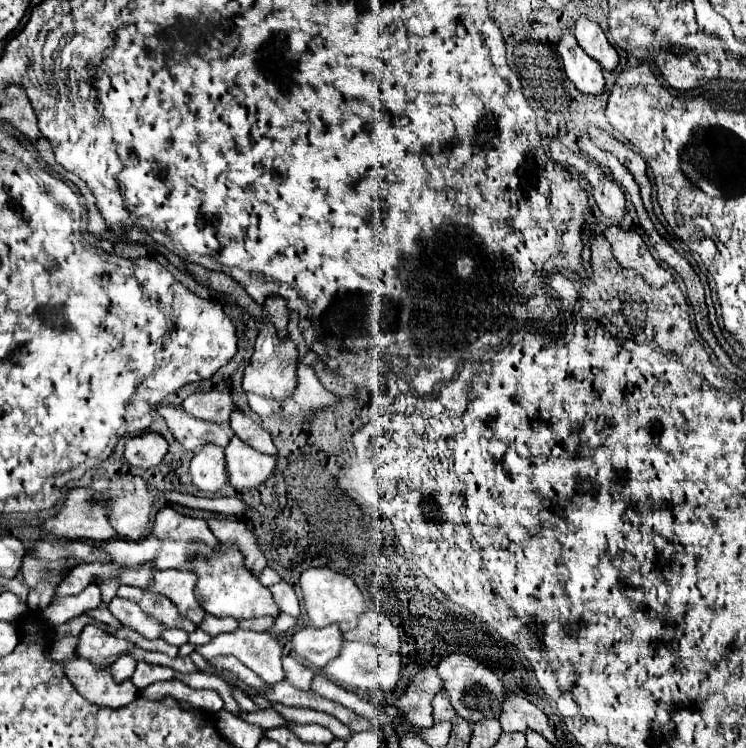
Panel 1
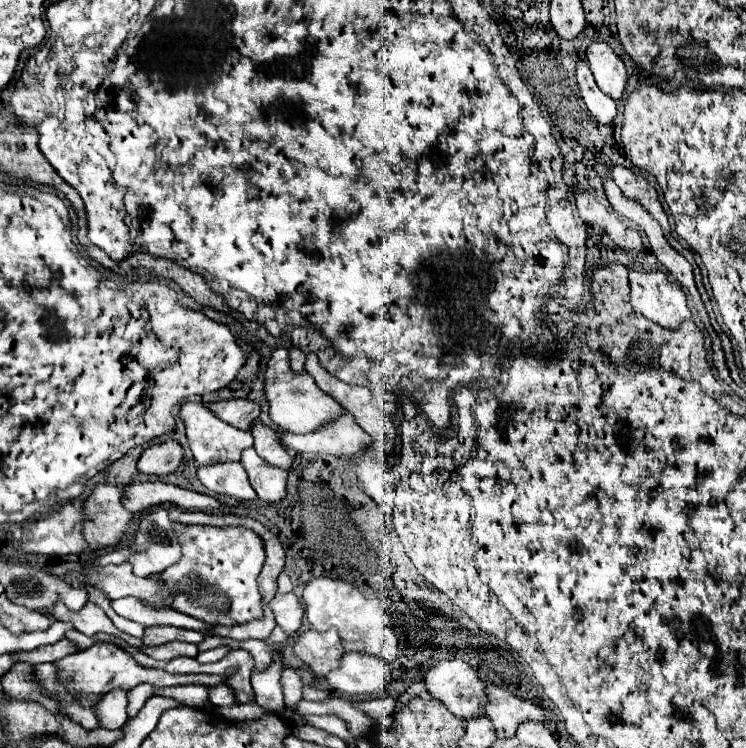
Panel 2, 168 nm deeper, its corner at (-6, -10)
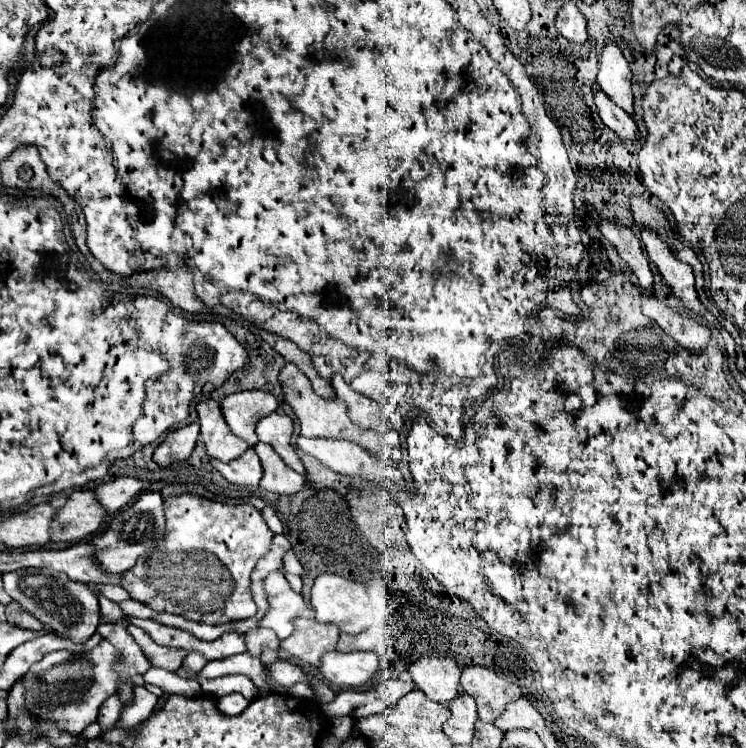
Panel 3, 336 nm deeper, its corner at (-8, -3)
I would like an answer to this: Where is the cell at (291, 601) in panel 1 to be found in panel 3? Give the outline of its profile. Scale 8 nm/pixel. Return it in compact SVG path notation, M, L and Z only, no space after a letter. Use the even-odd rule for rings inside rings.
M281 569L267 575L265 593L269 601L269 613L259 621L259 627L269 627L279 639L285 639L293 631L293 619L305 611L307 603L291 589Z

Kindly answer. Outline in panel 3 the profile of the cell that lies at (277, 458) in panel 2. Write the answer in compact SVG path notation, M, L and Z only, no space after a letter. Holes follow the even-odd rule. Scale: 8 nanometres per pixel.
M273 413L273 415L263 417L257 423L257 435L259 435L259 441L269 443L291 469L295 469L297 473L305 473L303 463L291 445L293 419L289 415Z

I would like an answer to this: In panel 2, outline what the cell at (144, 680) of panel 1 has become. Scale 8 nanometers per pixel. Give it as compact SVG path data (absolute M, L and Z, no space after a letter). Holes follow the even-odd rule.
M141 684L133 690L129 690L129 706L127 706L127 712L129 712L129 718L133 718L145 704L145 700L155 694L155 686L153 684Z

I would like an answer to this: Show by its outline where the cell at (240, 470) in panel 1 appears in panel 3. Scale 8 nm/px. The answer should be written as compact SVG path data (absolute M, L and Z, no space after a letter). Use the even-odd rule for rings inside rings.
M257 443L253 449L263 465L263 477L259 483L263 489L277 495L295 495L303 489L305 479L299 473L295 473L289 465L285 465L271 445Z

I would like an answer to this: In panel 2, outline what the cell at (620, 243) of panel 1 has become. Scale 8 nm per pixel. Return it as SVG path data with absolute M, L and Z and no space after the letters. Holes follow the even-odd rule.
M631 268L629 270L629 284L631 284L631 304L633 310L649 318L651 322L657 322L663 328L675 330L683 320L691 318L691 312L687 308L687 296L683 288L667 278L661 270L639 270Z

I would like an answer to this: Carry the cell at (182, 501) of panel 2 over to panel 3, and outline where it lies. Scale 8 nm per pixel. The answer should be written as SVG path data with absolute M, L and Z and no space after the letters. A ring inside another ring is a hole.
M119 477L99 485L97 489L93 489L93 493L107 513L115 513L123 509L141 489L145 489L143 481L137 481L131 477Z

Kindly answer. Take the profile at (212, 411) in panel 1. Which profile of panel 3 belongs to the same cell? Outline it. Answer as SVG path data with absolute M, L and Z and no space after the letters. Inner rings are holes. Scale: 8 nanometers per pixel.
M239 391L223 399L223 415L231 431L249 447L257 443L255 425L259 419L277 411L277 399L267 391Z

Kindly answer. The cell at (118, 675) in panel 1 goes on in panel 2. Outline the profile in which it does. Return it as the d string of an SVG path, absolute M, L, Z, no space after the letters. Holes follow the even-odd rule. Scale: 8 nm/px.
M117 688L117 690L107 692L99 700L95 710L101 720L101 728L109 728L109 730L121 728L129 718L127 716L127 690Z

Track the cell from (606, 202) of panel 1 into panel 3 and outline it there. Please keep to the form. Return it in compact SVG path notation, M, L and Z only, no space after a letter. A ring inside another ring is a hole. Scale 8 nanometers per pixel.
M609 225L605 229L605 239L617 249L619 257L629 265L633 275L637 277L639 287L649 295L653 293L653 273L647 261L647 255L643 251L643 245L639 237L629 227L621 225Z

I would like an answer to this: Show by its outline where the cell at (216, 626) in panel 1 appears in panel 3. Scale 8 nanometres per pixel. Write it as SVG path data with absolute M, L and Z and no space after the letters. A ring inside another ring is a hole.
M95 585L95 587L97 587L99 593L103 593L107 599L111 599L115 603L121 603L121 601L129 599L127 591L123 587L119 587L119 585Z

